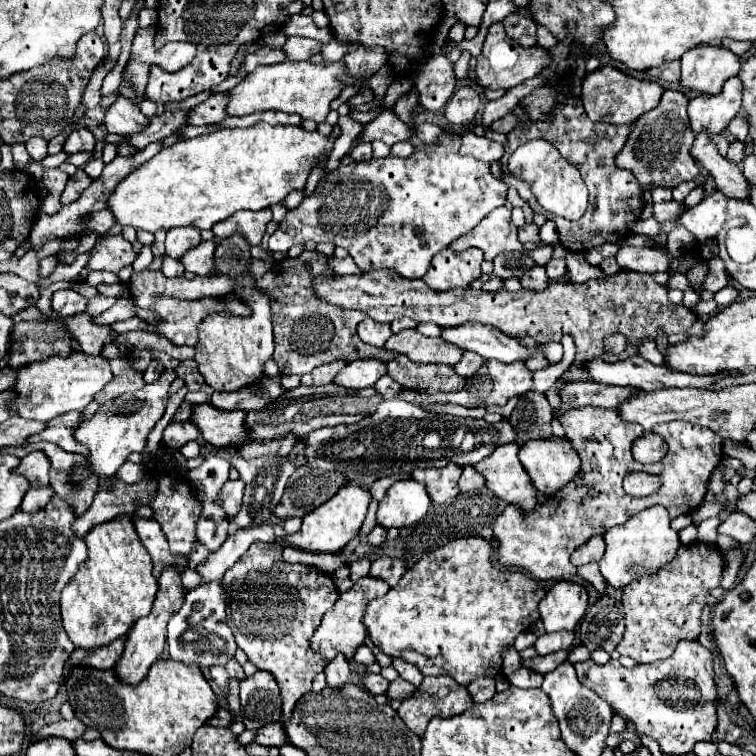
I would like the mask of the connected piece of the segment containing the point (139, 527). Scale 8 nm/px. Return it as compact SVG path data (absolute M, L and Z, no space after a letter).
M134 517L133 521L141 542L149 544L149 554L151 554L153 564L155 564L155 570L153 570L155 576L159 576L161 570L169 564L179 566L179 570L187 568L187 558L185 556L171 556L169 546L167 546L167 538L165 538L157 520Z

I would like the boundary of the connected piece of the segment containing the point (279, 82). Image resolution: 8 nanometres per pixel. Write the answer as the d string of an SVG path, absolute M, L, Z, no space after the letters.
M345 60L339 62L281 62L275 66L259 66L247 74L243 82L239 82L231 90L231 100L227 106L227 114L231 116L245 116L251 112L263 110L283 110L289 114L299 114L301 118L311 118L321 124L329 110L331 102L341 94L345 86L363 86L367 80L355 78L349 74Z

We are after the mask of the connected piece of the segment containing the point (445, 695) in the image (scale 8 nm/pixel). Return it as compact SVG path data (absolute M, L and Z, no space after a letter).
M449 676L423 678L421 686L411 698L405 698L397 710L401 720L409 726L419 738L425 734L425 728L431 718L451 718L473 706L473 698L465 686L459 686Z

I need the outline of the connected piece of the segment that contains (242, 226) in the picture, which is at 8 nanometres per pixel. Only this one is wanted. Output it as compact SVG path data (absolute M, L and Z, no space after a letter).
M271 208L267 210L247 210L247 212L239 212L239 214L233 214L231 218L219 222L213 226L213 232L215 232L215 240L223 240L235 232L241 232L247 236L249 244L257 246L261 244L261 238L265 234L265 226L269 224L271 220Z

